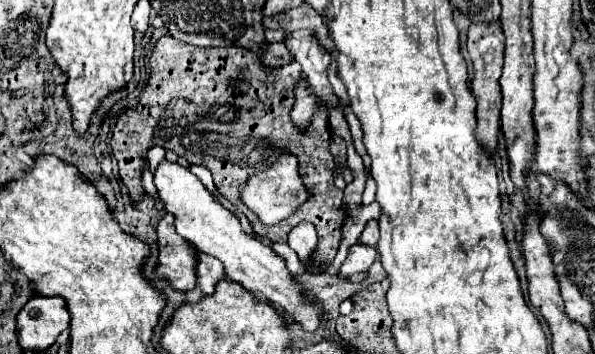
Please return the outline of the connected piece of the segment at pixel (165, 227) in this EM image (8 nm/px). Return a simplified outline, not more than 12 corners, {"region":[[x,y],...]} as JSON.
{"region":[[174,216],[158,226],[156,272],[176,290],[196,286],[196,256],[174,230]]}

